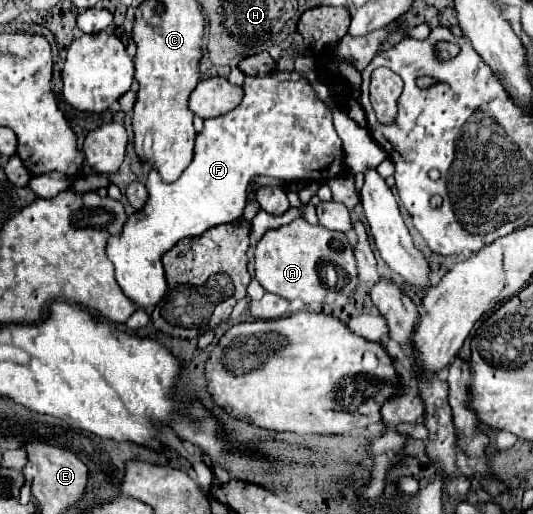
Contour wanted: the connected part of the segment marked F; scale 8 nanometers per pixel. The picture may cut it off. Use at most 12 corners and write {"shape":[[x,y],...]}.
{"shape":[[298,73],[246,77],[174,183],[110,237],[142,309],[164,251],[242,217],[254,175],[306,181],[344,147]]}

